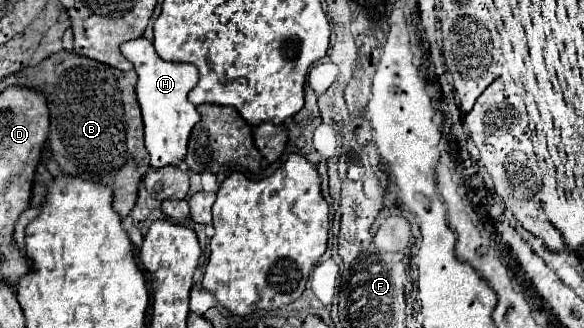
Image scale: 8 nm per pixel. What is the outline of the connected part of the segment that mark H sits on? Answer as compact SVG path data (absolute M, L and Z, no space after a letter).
M137 37L133 41L125 41L121 45L121 53L125 59L129 59L139 75L135 91L137 101L141 105L143 123L145 123L145 147L151 157L151 167L159 169L165 165L179 165L185 159L187 151L187 139L193 129L193 125L199 121L197 107L189 103L187 93L197 85L199 73L189 63L177 63L177 61L165 61L157 55L151 41L145 37Z

